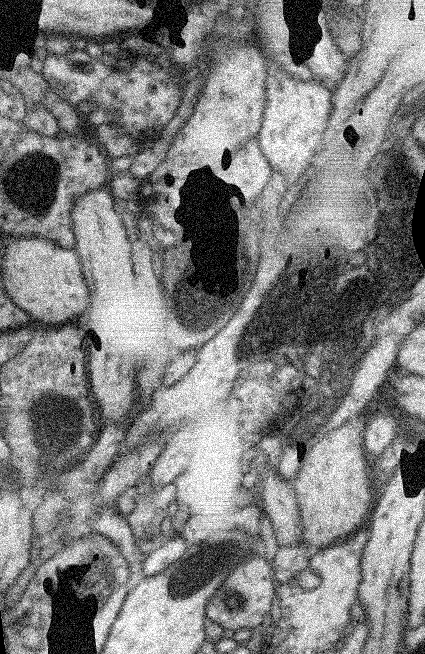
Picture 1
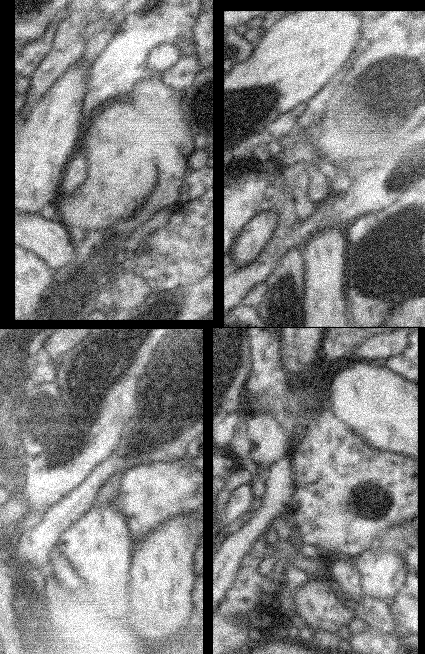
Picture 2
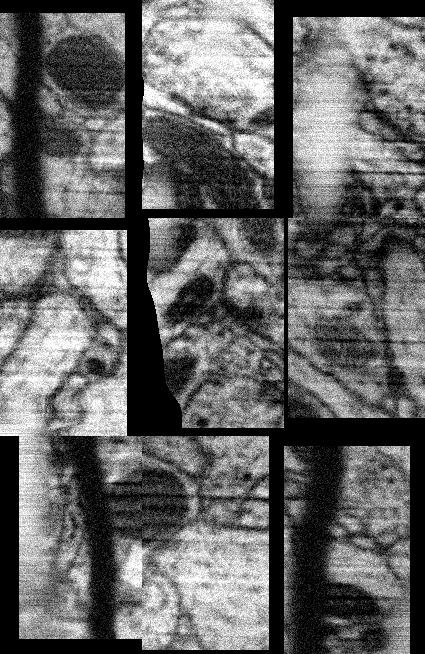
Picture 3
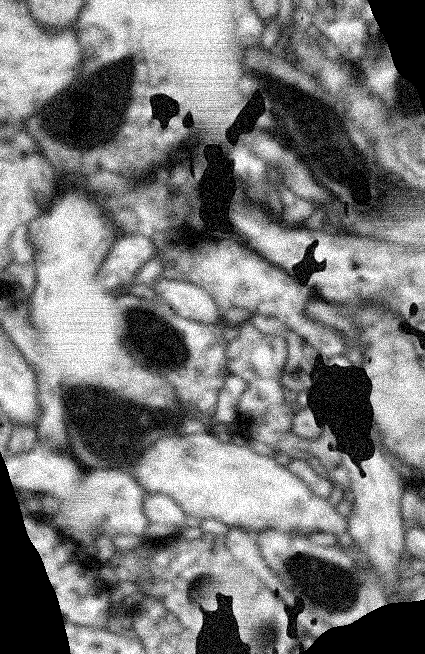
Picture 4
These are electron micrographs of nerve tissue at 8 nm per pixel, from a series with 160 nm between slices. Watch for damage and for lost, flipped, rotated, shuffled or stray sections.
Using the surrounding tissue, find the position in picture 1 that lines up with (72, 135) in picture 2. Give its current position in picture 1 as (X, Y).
(387, 492)

